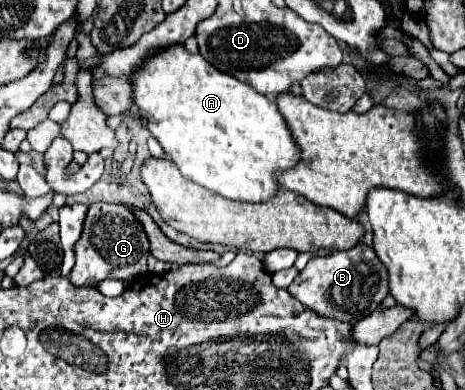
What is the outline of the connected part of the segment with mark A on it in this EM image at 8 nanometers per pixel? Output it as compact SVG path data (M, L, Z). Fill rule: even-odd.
M171 46L163 54L147 58L147 62L143 62L143 70L135 74L135 82L131 84L135 106L139 114L147 118L147 128L163 146L167 158L177 164L185 178L215 194L241 202L267 202L279 188L275 172L291 170L301 160L301 150L295 144L275 100L259 94L253 86L219 72L201 54L189 54L185 46Z

